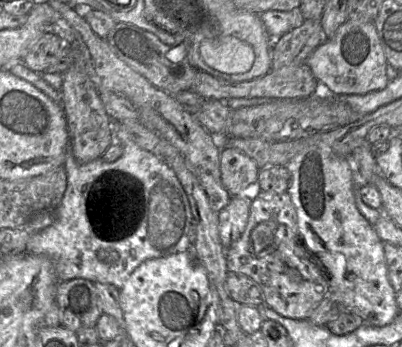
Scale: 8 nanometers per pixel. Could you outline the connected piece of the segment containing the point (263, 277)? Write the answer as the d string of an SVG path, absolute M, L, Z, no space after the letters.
M260 191L251 202L246 227L239 239L226 250L228 272L240 273L255 281L264 296L264 304L281 316L308 319L323 297L330 291L330 281L313 261L297 226L297 213L288 192L274 194Z

